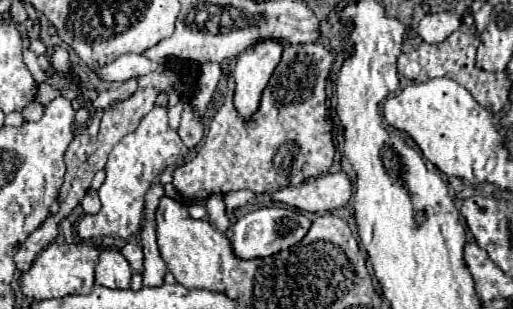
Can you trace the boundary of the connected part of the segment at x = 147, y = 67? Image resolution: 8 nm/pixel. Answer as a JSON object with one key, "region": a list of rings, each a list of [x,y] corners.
{"region":[[[124,55],[118,61],[114,61],[112,65],[98,69],[96,75],[102,81],[114,81],[114,77],[116,77],[116,83],[124,83],[130,77],[142,77],[142,75],[152,73],[156,69],[158,69],[158,63],[150,61],[144,55]]]}

